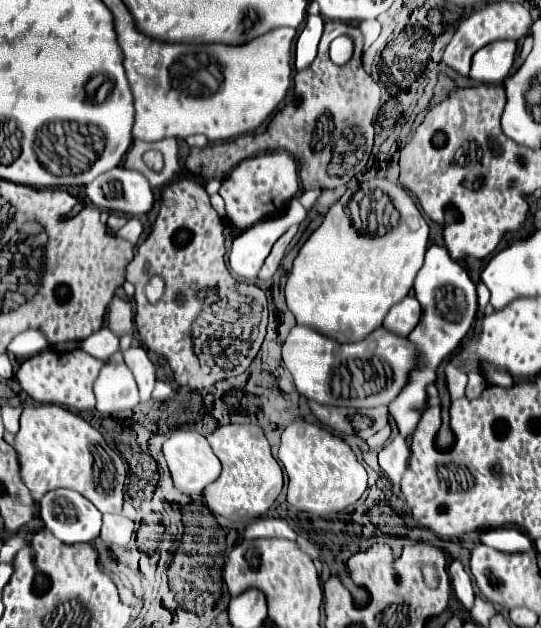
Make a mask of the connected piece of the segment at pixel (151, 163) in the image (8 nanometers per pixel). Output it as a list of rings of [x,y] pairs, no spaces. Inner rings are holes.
[[[156,150],[146,152],[146,154],[144,154],[144,162],[146,162],[146,166],[148,166],[150,170],[154,170],[154,172],[160,172],[160,170],[164,168],[162,154],[160,154],[160,152],[156,152]]]

